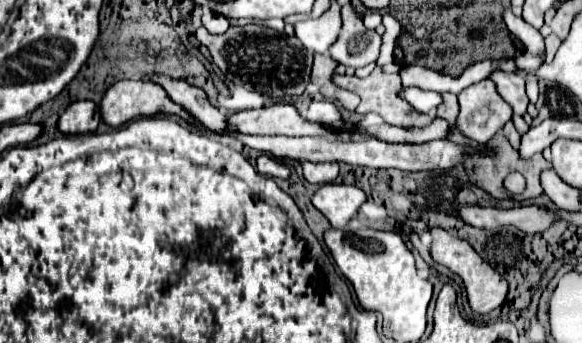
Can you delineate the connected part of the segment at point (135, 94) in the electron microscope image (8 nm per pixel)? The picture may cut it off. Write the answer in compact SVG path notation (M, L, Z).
M142 79L140 81L118 81L116 85L112 85L106 91L100 109L102 109L102 121L112 127L120 127L120 125L124 125L132 119L138 119L138 117L152 117L156 113L170 113L170 115L178 115L178 117L186 119L188 123L196 125L200 131L208 131L184 107L178 107L178 103L174 103L162 87L158 87L156 83L150 83L150 81L142 81Z

